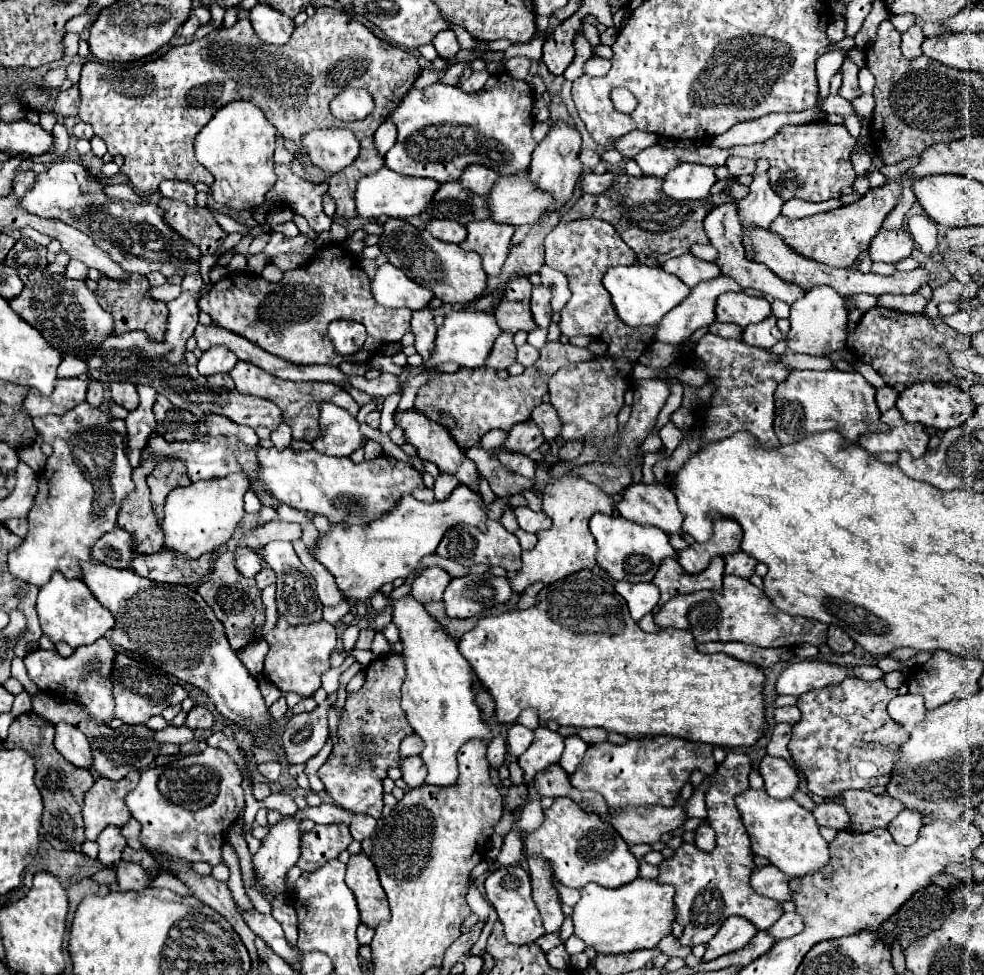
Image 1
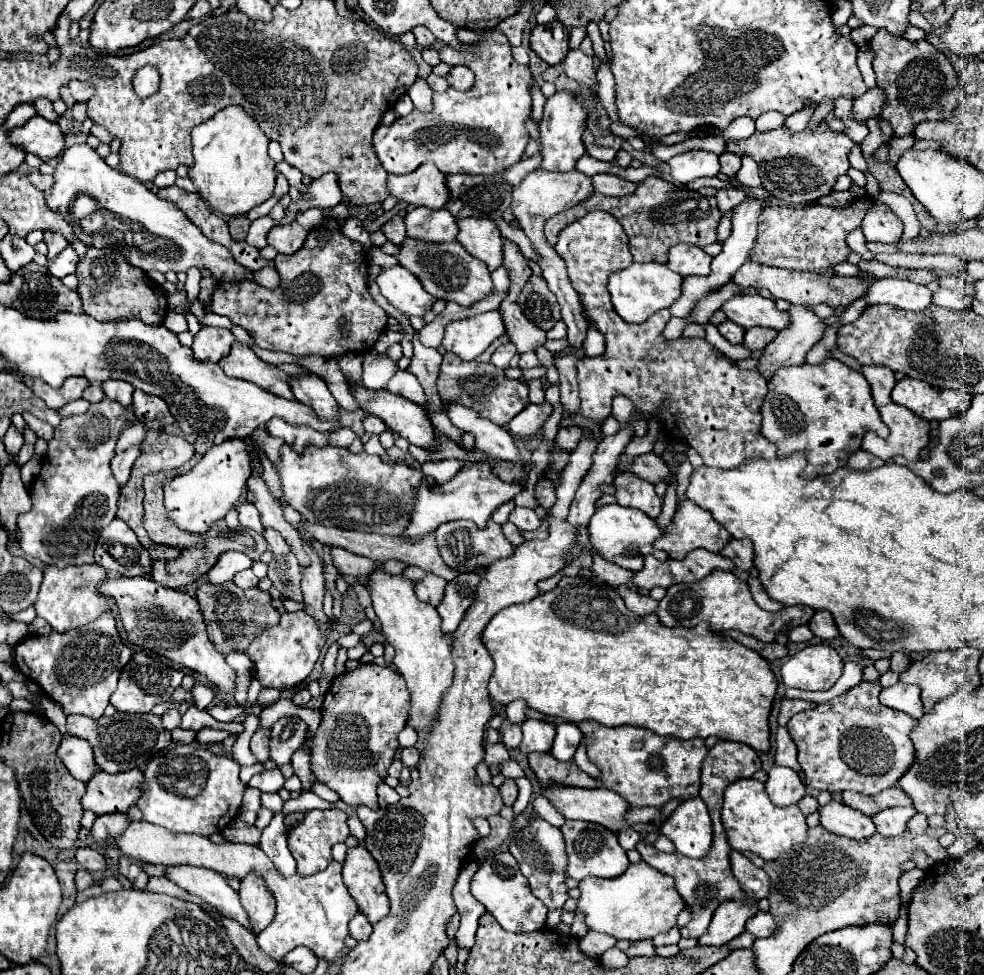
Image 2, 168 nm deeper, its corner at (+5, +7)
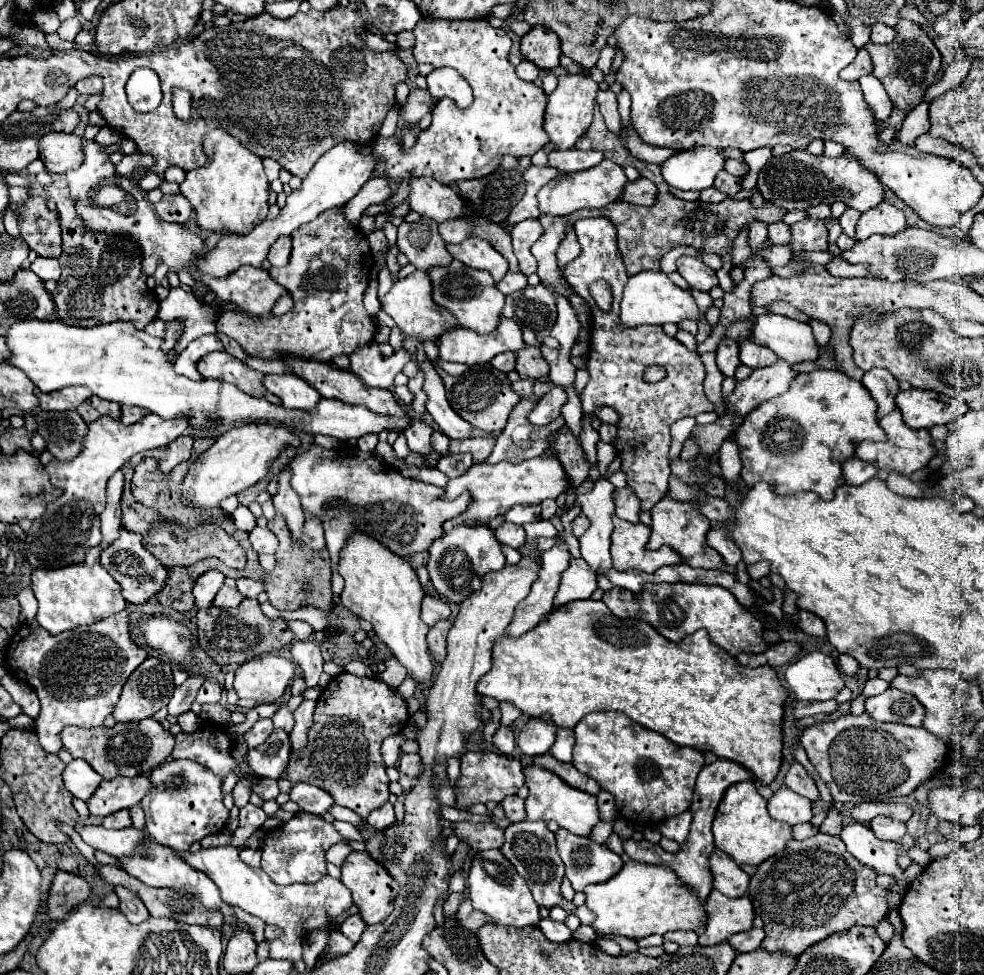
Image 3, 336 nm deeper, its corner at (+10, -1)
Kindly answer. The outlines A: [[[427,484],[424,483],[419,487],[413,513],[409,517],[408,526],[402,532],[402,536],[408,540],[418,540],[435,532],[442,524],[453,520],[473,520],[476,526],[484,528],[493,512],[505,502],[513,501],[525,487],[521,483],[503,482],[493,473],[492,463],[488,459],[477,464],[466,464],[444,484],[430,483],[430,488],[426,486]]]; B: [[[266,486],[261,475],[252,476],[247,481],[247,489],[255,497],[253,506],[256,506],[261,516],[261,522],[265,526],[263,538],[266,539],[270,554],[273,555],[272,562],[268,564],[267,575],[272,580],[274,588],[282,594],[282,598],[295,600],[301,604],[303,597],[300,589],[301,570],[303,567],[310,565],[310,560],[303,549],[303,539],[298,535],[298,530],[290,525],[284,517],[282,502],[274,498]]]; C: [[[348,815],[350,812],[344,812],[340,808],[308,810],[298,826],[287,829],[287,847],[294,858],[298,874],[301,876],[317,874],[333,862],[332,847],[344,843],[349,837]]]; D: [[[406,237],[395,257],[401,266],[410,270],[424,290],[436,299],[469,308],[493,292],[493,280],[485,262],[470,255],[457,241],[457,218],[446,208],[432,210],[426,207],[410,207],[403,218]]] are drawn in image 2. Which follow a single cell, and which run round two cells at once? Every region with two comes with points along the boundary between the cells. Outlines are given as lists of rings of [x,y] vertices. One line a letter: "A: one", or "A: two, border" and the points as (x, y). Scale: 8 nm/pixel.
A: one
B: two, border (265, 529), (275, 529), (303, 566)
C: one
D: two, border (407, 237), (437, 243), (456, 241)

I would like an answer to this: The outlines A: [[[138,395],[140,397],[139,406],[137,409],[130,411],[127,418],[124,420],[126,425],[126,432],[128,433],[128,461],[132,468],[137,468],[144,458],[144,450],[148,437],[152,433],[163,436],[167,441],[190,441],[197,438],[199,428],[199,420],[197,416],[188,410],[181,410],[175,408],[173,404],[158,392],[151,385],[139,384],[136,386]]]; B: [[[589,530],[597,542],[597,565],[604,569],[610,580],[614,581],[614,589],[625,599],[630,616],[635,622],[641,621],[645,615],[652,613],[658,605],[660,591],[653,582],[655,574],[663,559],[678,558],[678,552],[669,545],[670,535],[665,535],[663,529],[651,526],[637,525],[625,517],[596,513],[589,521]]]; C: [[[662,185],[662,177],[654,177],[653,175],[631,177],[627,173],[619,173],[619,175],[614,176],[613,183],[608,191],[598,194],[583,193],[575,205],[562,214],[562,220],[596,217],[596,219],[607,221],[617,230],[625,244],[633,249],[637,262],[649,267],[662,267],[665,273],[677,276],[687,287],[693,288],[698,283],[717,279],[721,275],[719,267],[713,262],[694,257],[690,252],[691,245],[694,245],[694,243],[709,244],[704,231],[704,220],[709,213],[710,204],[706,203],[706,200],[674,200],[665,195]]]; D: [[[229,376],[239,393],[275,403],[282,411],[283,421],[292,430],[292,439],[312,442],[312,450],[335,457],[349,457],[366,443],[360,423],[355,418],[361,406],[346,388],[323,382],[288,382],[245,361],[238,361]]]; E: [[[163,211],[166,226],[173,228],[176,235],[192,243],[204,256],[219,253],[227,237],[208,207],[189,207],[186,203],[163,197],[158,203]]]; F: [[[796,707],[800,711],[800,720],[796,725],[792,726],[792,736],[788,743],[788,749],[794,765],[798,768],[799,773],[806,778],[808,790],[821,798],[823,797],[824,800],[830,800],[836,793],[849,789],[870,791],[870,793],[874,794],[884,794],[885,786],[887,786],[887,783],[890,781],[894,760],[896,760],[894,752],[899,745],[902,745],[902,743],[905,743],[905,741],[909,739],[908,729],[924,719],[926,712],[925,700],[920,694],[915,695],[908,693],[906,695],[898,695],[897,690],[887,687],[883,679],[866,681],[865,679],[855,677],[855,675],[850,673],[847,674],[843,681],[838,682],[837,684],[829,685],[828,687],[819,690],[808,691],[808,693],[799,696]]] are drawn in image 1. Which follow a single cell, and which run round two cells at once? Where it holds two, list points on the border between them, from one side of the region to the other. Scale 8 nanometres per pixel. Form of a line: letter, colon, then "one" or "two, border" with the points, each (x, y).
A: two, border (158, 394), (152, 405), (156, 431)
B: two, border (614, 582), (625, 580), (628, 582), (645, 583)
C: two, border (690, 252), (671, 257), (662, 266)
D: two, border (354, 417), (333, 402), (324, 401), (319, 406), (320, 433), (311, 441)
E: one
F: two, border (897, 696), (886, 705), (886, 713), (907, 729)

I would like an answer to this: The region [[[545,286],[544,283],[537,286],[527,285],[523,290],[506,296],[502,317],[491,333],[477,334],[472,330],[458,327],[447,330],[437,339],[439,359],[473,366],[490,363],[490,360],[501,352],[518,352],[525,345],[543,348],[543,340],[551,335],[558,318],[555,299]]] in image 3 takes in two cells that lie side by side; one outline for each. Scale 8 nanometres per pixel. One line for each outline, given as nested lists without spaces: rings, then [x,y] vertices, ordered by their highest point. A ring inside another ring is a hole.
[[[545,284],[529,286],[505,297],[502,317],[513,320],[522,332],[522,337],[526,345],[535,345],[543,348],[542,342],[551,335],[555,321],[558,318],[557,307],[553,295]]]
[[[505,317],[499,319],[498,326],[491,333],[477,334],[469,329],[455,327],[455,329],[450,329],[443,333],[437,341],[440,360],[454,363],[460,362],[460,364],[470,366],[490,363],[490,360],[497,354],[510,351],[518,352],[526,345],[519,325]]]

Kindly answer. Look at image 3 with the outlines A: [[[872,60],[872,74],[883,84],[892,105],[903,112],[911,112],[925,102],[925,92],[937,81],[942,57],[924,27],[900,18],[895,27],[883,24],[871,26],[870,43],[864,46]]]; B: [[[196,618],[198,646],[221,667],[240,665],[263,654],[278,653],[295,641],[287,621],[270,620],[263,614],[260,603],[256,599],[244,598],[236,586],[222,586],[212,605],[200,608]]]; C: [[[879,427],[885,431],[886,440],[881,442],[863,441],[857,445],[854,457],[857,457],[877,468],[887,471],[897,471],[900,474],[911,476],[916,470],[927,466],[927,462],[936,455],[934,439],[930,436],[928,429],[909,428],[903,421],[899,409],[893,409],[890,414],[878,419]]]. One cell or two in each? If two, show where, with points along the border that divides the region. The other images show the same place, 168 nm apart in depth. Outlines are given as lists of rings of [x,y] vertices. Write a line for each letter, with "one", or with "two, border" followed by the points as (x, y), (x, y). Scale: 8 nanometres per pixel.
A: two, border (894, 27), (897, 31), (897, 36), (894, 40), (888, 43), (870, 43)
B: two, border (244, 598), (238, 605), (231, 607), (212, 605)
C: one

